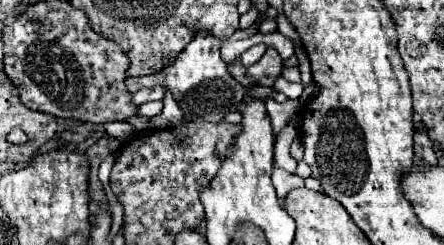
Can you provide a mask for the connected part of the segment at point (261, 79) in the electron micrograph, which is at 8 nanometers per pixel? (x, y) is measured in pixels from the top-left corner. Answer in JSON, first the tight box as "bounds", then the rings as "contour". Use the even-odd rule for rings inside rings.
{"bounds":[247,46,283,86],"contour":[[[267,46],[267,52],[263,54],[263,58],[247,68],[247,76],[257,86],[273,86],[275,78],[281,74],[281,70],[283,70],[283,60],[281,60],[279,52],[273,46]]]}

